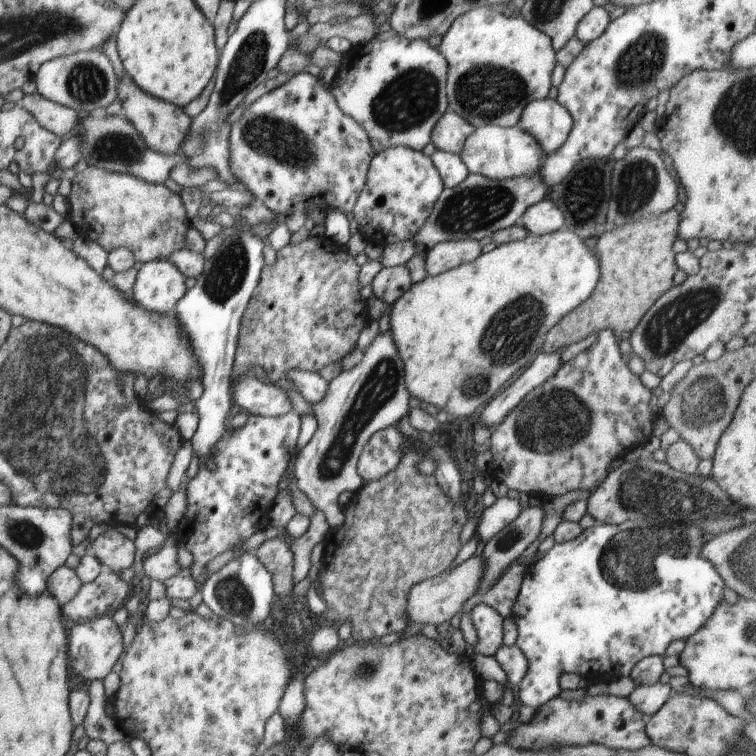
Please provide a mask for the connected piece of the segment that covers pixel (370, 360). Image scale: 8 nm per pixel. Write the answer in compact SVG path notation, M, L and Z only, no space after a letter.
M389 329L386 334L378 333L356 366L329 382L328 392L320 402L308 402L318 426L311 440L298 452L297 484L314 508L324 512L330 528L338 530L344 524L344 509L338 504L340 494L346 490L356 492L364 485L357 472L362 449L376 431L407 416L410 396L405 385L404 363Z

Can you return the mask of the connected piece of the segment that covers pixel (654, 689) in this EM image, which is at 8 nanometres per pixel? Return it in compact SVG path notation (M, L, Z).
M665 681L652 684L637 685L629 695L628 700L634 704L638 712L642 712L647 718L658 712L671 693L670 685Z

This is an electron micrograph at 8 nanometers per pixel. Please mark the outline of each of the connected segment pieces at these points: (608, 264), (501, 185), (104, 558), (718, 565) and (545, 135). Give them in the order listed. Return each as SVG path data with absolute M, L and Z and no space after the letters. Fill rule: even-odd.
M674 208L656 216L632 220L624 226L609 227L608 234L596 243L596 256L600 261L600 278L590 298L569 312L554 328L547 332L541 350L546 354L562 351L570 344L580 342L591 334L610 329L632 332L652 305L673 285L678 271L676 253L672 249L678 238L680 216Z
M540 172L534 176L520 176L506 180L492 180L482 175L468 174L468 178L454 186L444 187L424 226L416 232L413 240L418 244L418 253L423 255L436 244L450 240L482 240L493 236L500 229L519 223L529 206L546 196L548 186Z
M110 526L92 542L92 548L102 567L115 573L134 564L134 541L128 539L119 527Z
M747 526L734 528L728 532L722 532L720 536L715 536L713 539L708 539L702 546L702 556L718 570L720 578L724 580L724 572L730 570L730 558L736 552L736 548L746 542L750 538L750 530Z
M546 97L526 105L518 126L540 142L544 157L547 157L566 142L573 127L573 118L564 105Z

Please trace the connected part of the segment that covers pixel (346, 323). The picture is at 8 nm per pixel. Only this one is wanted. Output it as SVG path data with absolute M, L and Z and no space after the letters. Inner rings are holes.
M325 235L307 238L299 244L288 244L276 253L272 264L264 265L261 282L254 289L244 311L241 322L233 378L252 374L250 370L262 368L268 376L268 382L275 385L280 378L294 368L318 373L324 366L341 361L357 345L360 332L370 320L369 301L360 295L358 282L359 265L346 247L334 243Z

